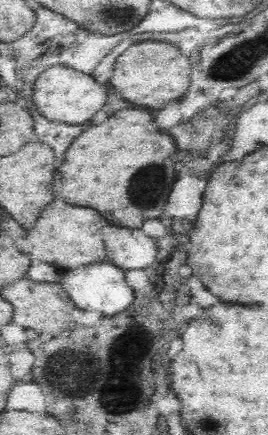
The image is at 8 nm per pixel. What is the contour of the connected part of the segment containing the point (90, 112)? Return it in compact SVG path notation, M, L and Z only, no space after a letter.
M52 66L37 77L32 95L33 104L46 119L68 125L82 125L90 121L106 103L108 89L98 85L89 74L66 66Z

